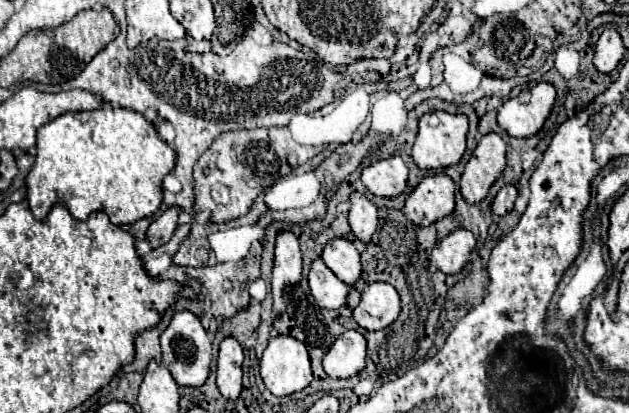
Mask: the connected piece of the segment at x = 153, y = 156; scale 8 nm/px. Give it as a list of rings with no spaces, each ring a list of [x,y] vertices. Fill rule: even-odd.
[[[112,106],[54,118],[38,130],[36,150],[36,164],[26,178],[26,186],[30,210],[38,220],[46,220],[54,204],[62,204],[76,220],[86,220],[90,212],[102,210],[114,224],[134,224],[158,212],[162,204],[162,180],[176,164],[176,152],[160,140],[156,128],[142,114]]]

